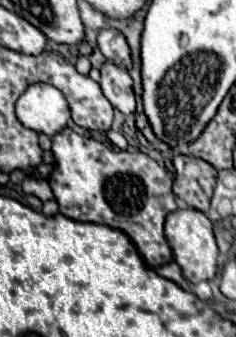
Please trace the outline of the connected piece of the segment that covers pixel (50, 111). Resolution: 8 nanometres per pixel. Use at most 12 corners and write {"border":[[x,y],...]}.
{"border":[[30,84],[18,98],[22,126],[52,136],[70,110],[58,88]]}

